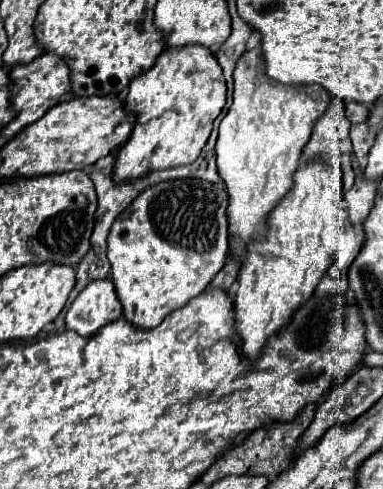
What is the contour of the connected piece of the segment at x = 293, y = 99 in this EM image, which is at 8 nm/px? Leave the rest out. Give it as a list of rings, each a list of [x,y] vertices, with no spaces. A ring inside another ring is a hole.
[[[260,43],[254,49],[244,51],[238,59],[234,69],[234,101],[226,117],[220,121],[216,141],[218,171],[230,195],[230,235],[238,235],[244,243],[250,243],[254,237],[264,233],[262,229],[266,229],[270,207],[274,207],[290,191],[292,175],[300,165],[300,153],[312,135],[314,123],[332,99],[320,85],[316,85],[316,101],[304,93],[296,93],[292,87],[280,89],[280,85],[272,81],[264,69]],[[302,97],[306,97],[306,115],[298,115],[302,113],[298,107],[304,107]]]

